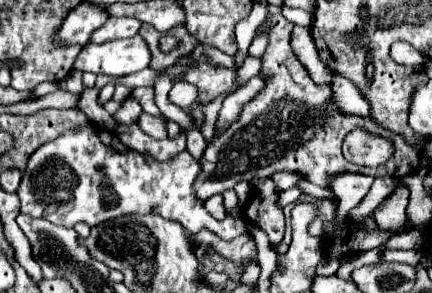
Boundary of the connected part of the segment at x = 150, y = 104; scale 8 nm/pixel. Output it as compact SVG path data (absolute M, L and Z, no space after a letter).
M137 87L132 92L132 97L138 100L142 111L155 117L162 117L162 113L155 105L153 87Z

